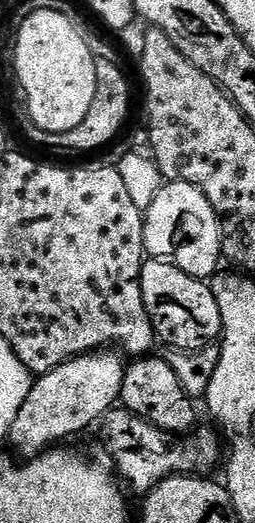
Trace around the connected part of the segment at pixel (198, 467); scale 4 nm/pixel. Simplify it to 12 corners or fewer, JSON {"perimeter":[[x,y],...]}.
{"perimeter":[[112,409],[102,447],[138,497],[173,475],[209,476],[219,432],[183,438]]}

